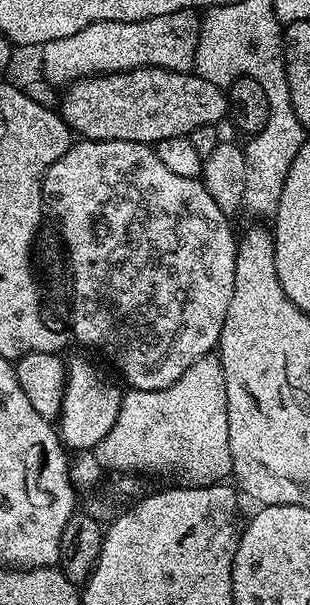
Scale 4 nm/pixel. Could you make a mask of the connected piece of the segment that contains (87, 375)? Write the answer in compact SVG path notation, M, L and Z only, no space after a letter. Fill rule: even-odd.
M84 357L69 360L66 365L64 398L58 418L60 440L69 450L95 450L96 444L103 439L106 431L114 427L114 419L120 410L121 390L116 390L90 362Z

